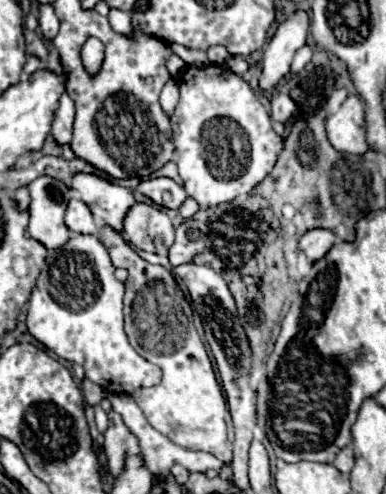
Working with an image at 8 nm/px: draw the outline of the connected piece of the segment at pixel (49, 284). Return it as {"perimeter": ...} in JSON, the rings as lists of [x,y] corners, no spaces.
{"perimeter":[[[72,234],[64,246],[48,252],[46,264],[36,282],[36,290],[32,292],[32,298],[28,302],[26,326],[28,332],[38,342],[42,342],[48,350],[52,350],[56,356],[80,364],[86,372],[86,378],[98,384],[100,388],[104,388],[106,392],[132,394],[140,386],[158,384],[160,368],[148,362],[146,358],[142,358],[128,342],[128,336],[124,332],[124,312],[122,312],[122,300],[126,288],[120,280],[116,280],[114,270],[116,268],[108,256],[108,250],[100,246],[100,240],[96,236]]]}

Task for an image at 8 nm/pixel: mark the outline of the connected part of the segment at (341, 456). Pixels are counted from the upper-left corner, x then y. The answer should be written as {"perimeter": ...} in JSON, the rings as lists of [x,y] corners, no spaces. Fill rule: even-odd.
{"perimeter":[[[346,446],[346,448],[342,448],[342,450],[338,452],[338,456],[336,456],[336,460],[334,460],[334,466],[336,466],[342,474],[348,474],[348,472],[352,470],[352,466],[354,466],[354,454],[352,454],[352,448],[350,448],[350,446]]]}

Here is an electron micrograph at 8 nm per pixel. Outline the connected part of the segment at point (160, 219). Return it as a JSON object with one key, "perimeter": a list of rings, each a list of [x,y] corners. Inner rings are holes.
{"perimeter":[[[136,202],[124,216],[124,238],[138,250],[166,256],[174,244],[174,226],[166,212]]]}

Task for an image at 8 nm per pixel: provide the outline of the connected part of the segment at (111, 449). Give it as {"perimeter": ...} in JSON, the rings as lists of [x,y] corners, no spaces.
{"perimeter":[[[116,410],[108,412],[108,428],[104,432],[104,450],[110,458],[112,474],[118,474],[126,454],[140,452],[136,436],[126,428],[122,416]]]}

